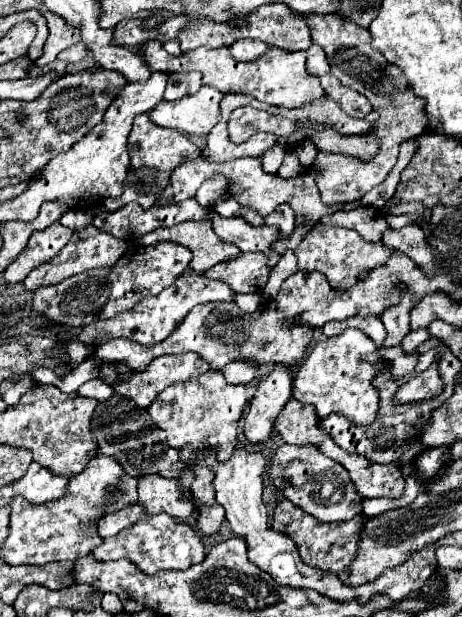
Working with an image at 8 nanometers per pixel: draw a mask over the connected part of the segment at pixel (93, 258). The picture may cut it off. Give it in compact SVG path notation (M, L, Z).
M85 226L83 230L75 230L73 232L73 238L69 240L69 244L57 254L57 258L53 258L53 262L45 262L45 266L37 266L37 270L33 270L27 278L25 278L25 286L29 290L35 290L39 286L53 286L53 284L59 284L75 274L81 274L81 272L87 272L87 270L93 270L93 268L107 268L107 266L113 266L121 256L123 252L127 250L127 242L125 240L119 240L119 238L113 238L111 234L105 234L103 230L97 230L95 226Z

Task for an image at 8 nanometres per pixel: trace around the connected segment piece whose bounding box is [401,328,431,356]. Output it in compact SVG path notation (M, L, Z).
M425 328L425 330L415 330L415 332L409 332L405 338L403 338L403 342L401 342L401 348L403 348L403 352L405 354L409 354L409 356L419 356L419 352L417 352L417 348L429 338L431 334L429 334L429 330Z

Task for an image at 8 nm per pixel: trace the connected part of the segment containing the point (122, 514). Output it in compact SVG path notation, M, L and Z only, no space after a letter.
M133 504L133 506L129 506L129 508L119 510L119 512L107 514L107 516L103 516L101 522L99 522L99 534L101 534L103 538L115 536L115 534L121 532L123 528L131 526L133 522L137 522L137 518L141 518L141 514L145 516L147 512L145 512L145 508L141 508L139 504Z

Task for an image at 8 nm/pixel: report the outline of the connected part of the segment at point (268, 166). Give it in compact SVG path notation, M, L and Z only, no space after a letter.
M277 146L277 148L273 148L273 150L267 150L267 152L261 156L263 168L265 168L267 172L275 174L275 172L279 170L281 162L283 162L283 154L285 154L285 150L283 150L281 146Z

